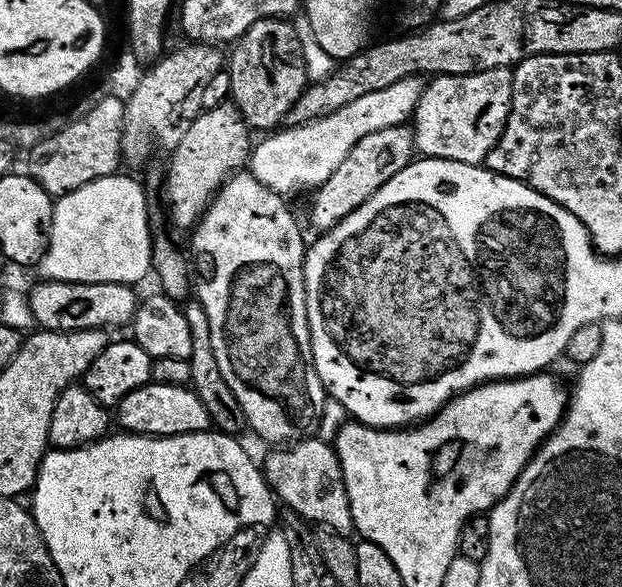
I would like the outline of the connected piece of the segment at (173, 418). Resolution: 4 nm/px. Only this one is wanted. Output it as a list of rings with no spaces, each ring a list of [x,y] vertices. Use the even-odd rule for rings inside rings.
[[[152,381],[119,400],[115,408],[115,423],[121,426],[118,428],[122,432],[150,437],[193,435],[197,431],[208,431],[211,427],[207,409],[203,409],[203,401],[199,401],[192,386],[159,385]]]

